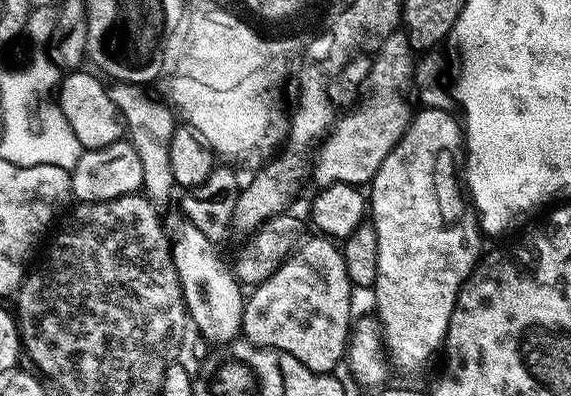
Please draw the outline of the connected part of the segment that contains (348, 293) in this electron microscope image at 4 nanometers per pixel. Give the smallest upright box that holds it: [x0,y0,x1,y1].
[241,237,355,373]

